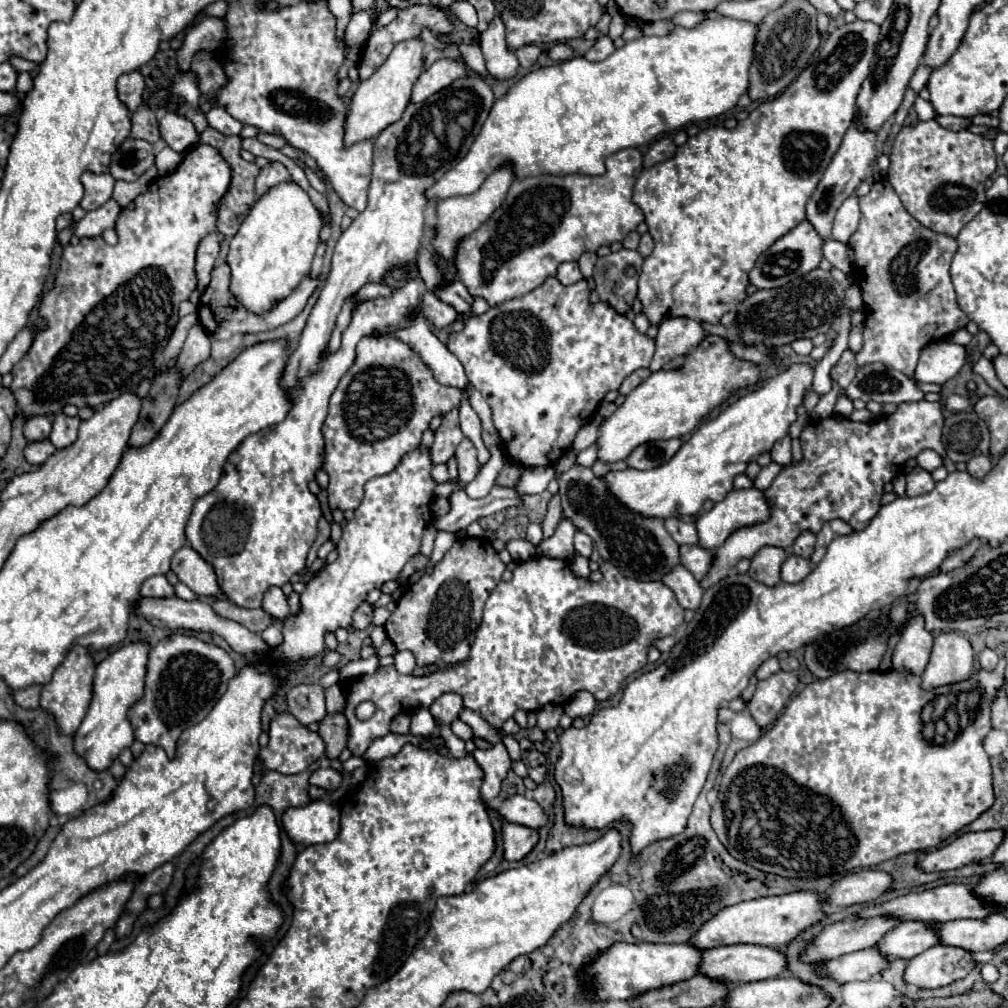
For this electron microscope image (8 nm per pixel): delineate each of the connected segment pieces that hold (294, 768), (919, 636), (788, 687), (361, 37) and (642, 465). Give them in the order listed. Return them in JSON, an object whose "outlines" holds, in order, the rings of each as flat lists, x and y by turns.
{"outlines":[[[290,713,276,715,270,723,268,735,270,743,258,753,266,771,300,773,310,765,310,761,324,753,324,741,320,735,302,727]],[[916,617,900,635,894,649,892,665,896,671,908,671,910,675,922,675,932,651,932,633,924,629,924,621]],[[778,671,772,677,758,681,754,697,748,701,748,711,752,719,760,727,766,727,768,723,772,723,786,707,788,699,796,689,796,683,798,683,796,675,786,671]],[[366,11,356,13,356,15,350,19,350,23,348,23,348,27,346,27,346,33,344,33,346,43,345,58,348,56,352,45,362,45,362,43,368,39,370,29,372,29,372,19,370,19,370,15,368,15]],[[658,439,650,443,638,445,626,459,626,463,634,469,652,469,658,465,664,465,678,449,682,441,680,439]]]}

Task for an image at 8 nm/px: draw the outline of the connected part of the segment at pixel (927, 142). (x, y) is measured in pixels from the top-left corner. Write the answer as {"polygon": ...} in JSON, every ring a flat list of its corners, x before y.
{"polygon":[[930,119,924,123,920,121,916,127,906,127,898,133,890,155,888,181,892,183,906,211,912,217,916,217,924,227,956,237,958,231,988,205,988,199,984,195,984,183,994,173,994,169,996,169,996,155,990,139,984,139,982,135,974,135,970,131,954,133,940,127,934,119]]}

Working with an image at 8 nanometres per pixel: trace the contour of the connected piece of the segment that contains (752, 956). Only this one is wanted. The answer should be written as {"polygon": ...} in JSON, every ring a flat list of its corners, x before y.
{"polygon":[[728,945,728,947,714,947,704,951,700,973,712,977,712,979,724,979,730,985,748,983,748,981,762,981,772,979,788,973,788,959,786,955,776,947,764,947,764,945]]}

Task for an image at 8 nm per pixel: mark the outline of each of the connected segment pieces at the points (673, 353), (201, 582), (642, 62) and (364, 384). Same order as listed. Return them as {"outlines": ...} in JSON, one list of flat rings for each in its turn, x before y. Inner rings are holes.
{"outlines":[[[666,319,658,327,656,353,650,363,650,371,660,371,674,359,696,349,704,339,704,329,692,319]],[[184,545,174,555,172,571,198,597,216,597,216,595,220,595,220,587,216,583,216,575,212,571,212,567,204,559,200,559,200,555,196,555,196,551,190,545]],[[722,17,722,19,706,19,702,21,698,27,694,29,684,29,684,27,676,27,670,35,664,37,642,37,636,41,628,41,624,47,616,49,610,57,606,57,604,61,598,63,590,63,584,57,572,57,568,61,556,63,552,67,542,67,536,69,532,73,528,73,526,77,522,77,518,83,514,83,508,93,500,99,494,101,488,119,484,121,480,133,476,135,470,151,440,179,436,181,430,189,426,189,424,197,430,201,442,201,448,197,458,197,458,195,470,195,476,193,480,189,480,185,486,181,486,177,490,173,494,173,496,169,502,169,506,165,512,167,516,179,526,179,526,177,534,177,534,175,556,175,556,177,564,177,564,175,604,175,606,167,604,161,608,155,620,151,620,149,628,149,628,147,640,147,640,145,648,145,656,135,666,133,666,131,674,131,680,129,682,125,690,123,690,121,702,121,702,119,710,119,710,117,718,117,722,113,726,113,728,109,732,109,740,95,748,89,748,67,752,63,752,47,754,47,754,35,756,35,756,25,746,23,746,21,736,21,730,17]],[[364,337,356,347,356,361,348,373,340,379,336,391,330,399,330,409,326,423,322,427,326,447,324,447,324,471,330,477,328,503,330,509,356,509,364,497,364,485,376,477,390,473,400,455,416,449,420,445,422,433,430,427,432,417,446,415,452,407,458,407,462,391,454,387,440,387,422,359,396,337]]]}

